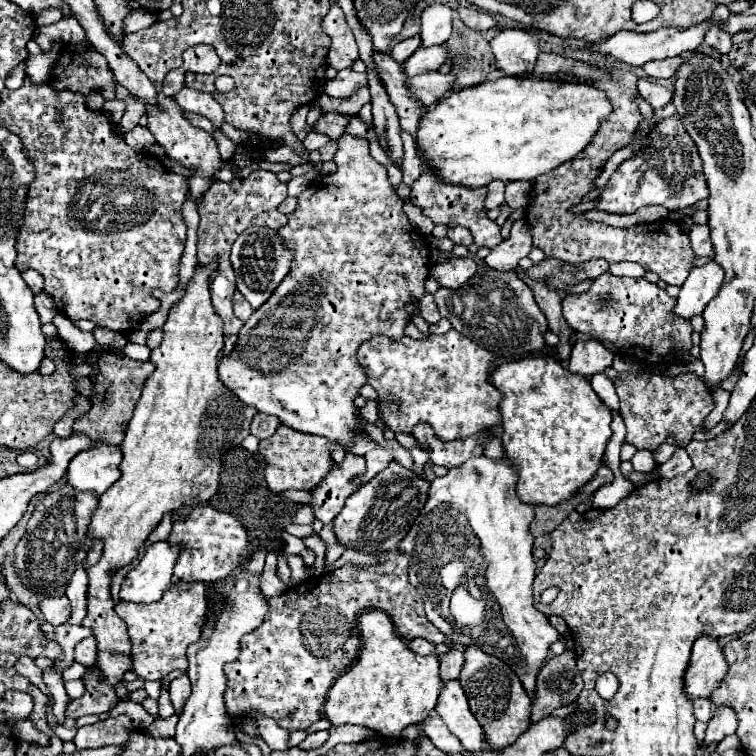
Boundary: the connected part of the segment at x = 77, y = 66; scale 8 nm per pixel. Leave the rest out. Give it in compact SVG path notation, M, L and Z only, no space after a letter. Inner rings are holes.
M88 38L82 42L68 42L62 44L60 52L58 52L58 60L50 72L50 82L56 90L72 90L72 92L80 92L80 94L90 94L90 92L100 92L104 96L104 100L114 100L116 98L116 84L114 84L114 76L108 68L108 64L104 62L104 56L96 52L96 48L92 48L88 44Z

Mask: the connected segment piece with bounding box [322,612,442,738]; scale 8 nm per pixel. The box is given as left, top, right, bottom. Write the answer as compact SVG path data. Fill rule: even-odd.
M364 612L358 622L364 642L362 652L330 688L322 716L332 726L360 724L386 738L400 738L402 728L420 724L434 710L442 690L438 658L412 654L384 612Z

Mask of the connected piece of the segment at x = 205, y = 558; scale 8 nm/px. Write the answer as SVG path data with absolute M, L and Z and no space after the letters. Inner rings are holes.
M196 506L184 522L174 522L168 542L184 544L174 568L174 576L178 580L202 580L206 584L216 582L242 566L248 558L248 534L244 526L240 526L240 520L232 514L214 510L212 506Z

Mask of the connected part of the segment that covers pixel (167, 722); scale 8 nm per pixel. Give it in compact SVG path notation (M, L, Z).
M174 714L167 719L158 718L144 733L152 737L174 737L177 723L178 718Z

